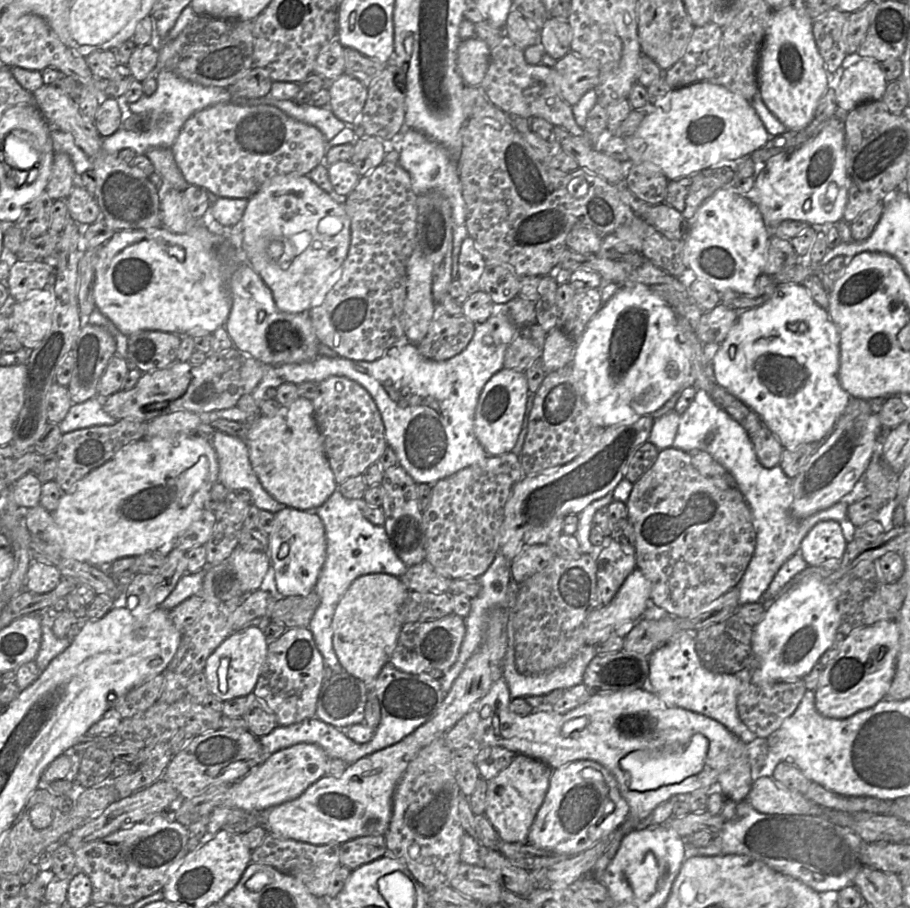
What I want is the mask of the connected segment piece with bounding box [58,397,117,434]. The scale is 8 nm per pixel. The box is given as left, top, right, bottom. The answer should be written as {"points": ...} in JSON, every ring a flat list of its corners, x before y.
{"points":[[99,397,73,404,66,417,58,424,62,434,99,425,113,425,117,419,107,414]]}

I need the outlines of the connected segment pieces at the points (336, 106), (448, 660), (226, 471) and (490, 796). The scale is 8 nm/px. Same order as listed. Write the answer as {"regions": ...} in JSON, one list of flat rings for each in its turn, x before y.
{"regions":[[[342,74,333,81,328,81,330,94,329,108,334,115,353,125,359,118,368,96,368,88,356,78]],[[454,613,436,620,427,620,413,623,404,623,401,627,397,645,389,662,398,670,418,675,427,674,439,680,457,660,460,646,466,633,465,618]],[[216,430,212,445,216,452,219,464,218,481,222,483,229,491,247,489,251,494,250,503,259,510,266,510,275,514,285,507,283,504,275,500,261,485,250,463,249,449,245,442,237,437]],[[517,754,507,768,488,781,484,815,501,840,509,843,528,842,530,827,544,801,553,770,539,760]]]}

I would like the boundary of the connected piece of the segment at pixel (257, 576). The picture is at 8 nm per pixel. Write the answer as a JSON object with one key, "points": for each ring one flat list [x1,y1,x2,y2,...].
{"points":[[237,547,226,561,233,566,245,594,260,588,270,566,268,553,245,551,241,547]]}

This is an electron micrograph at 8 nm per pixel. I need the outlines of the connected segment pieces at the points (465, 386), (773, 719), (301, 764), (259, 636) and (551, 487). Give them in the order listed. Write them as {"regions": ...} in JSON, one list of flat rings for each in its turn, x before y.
{"regions":[[[495,305,495,311,485,322,475,324,475,332,468,346,461,353,448,360,440,362,429,360,422,356,417,345,412,343,395,346,382,358,372,362,319,355,311,361,270,368,250,395,260,407,268,388,277,388,286,382,298,385,311,381,318,384,331,376,354,380,363,386,373,398,384,424,385,439,388,446,394,450,398,464,417,484,433,485,437,481,452,476,471,465,478,464,490,456,474,432,475,409,479,395,487,381,504,368,506,349,518,335,520,328,522,327,517,327,509,318,507,305]],[[750,673,740,675,742,683,737,696,737,710,742,722,759,738,767,738,780,728,800,704,807,691,802,679,769,684,755,684,750,680]],[[307,743,296,744,270,755,262,764,252,768,247,776,230,785,224,803,209,814,207,833,215,836,227,822,231,809,264,811,298,798,309,786,326,776,329,759,321,747]],[[257,626,229,635,207,658,203,670,210,693,222,701,250,695,262,672,268,643,262,629]],[[643,416,637,421,630,423,630,424,618,424,615,426,610,426,605,428,604,432,597,436,591,445,586,448,578,457,576,457,571,462,564,464,560,467,552,471,541,472,533,475,527,475,523,480,521,480,513,490,512,495,506,502,504,506,504,515,503,515,503,522,500,527,500,552,509,560,513,560,523,549,532,546,532,545,540,545,540,544,550,544,553,548,553,541,562,533,562,527,565,518,568,515,575,514,578,515,581,513,589,504,593,501,598,500,608,493,612,493,615,487,625,478,626,469,633,458,634,454,636,453,637,449,648,441,653,424,654,419,651,416]]]}

